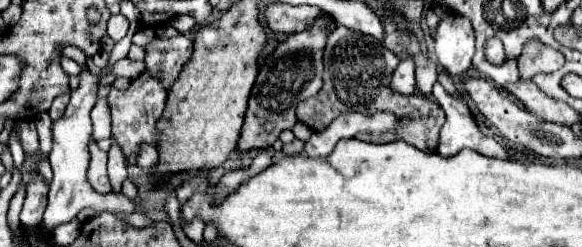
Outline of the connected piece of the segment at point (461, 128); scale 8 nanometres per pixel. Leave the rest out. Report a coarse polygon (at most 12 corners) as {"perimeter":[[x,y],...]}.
{"perimeter":[[441,83],[433,97],[447,121],[439,155],[473,149],[485,157],[509,159],[507,151],[483,135],[467,103],[449,95]]}

